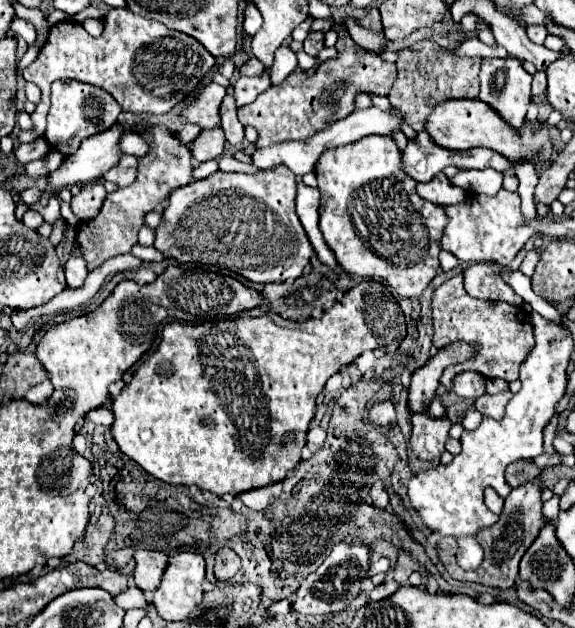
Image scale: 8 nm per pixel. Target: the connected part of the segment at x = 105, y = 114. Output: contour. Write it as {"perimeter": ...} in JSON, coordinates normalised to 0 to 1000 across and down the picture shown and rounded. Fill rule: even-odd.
{"perimeter":[[[97,127],[90,134],[90,169],[83,175],[83,204],[77,220],[94,239],[122,248],[139,236],[139,226],[146,220],[174,213],[198,201],[209,178],[209,166],[184,143],[136,127]],[[153,182],[163,188],[153,188]]]}

